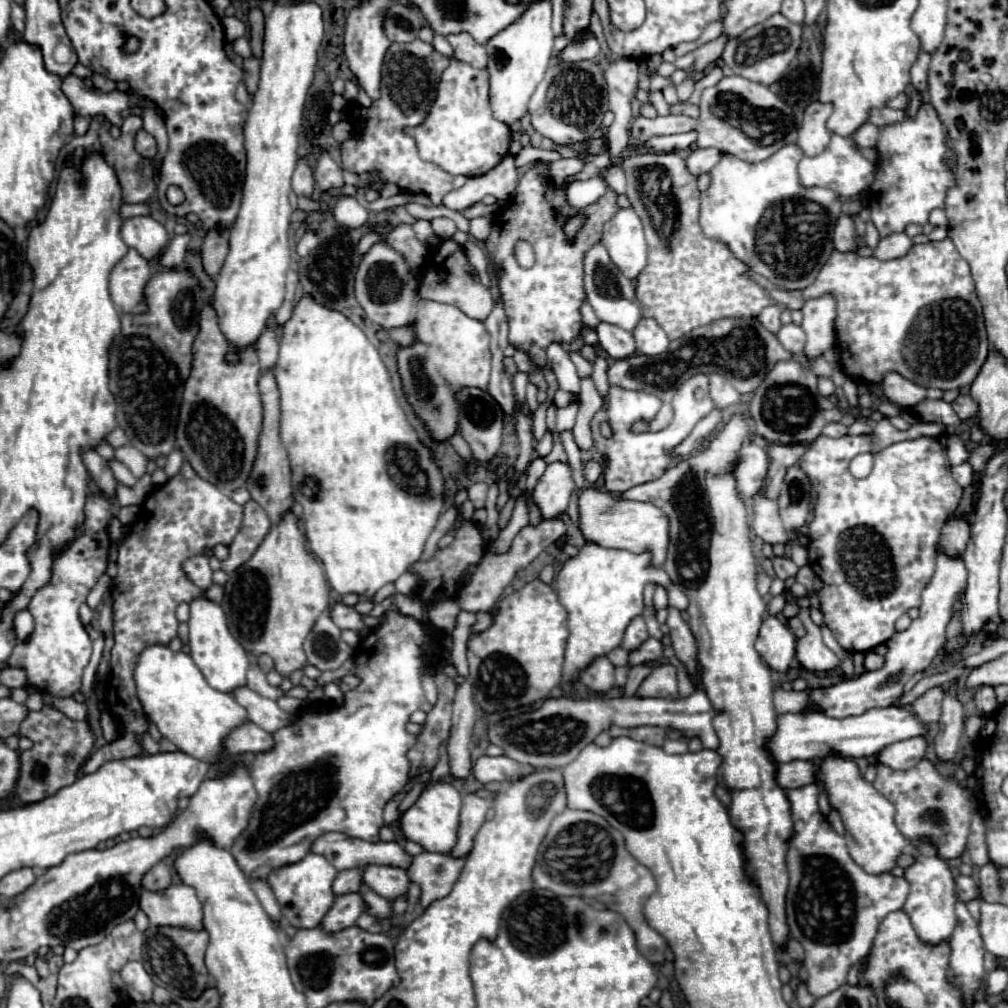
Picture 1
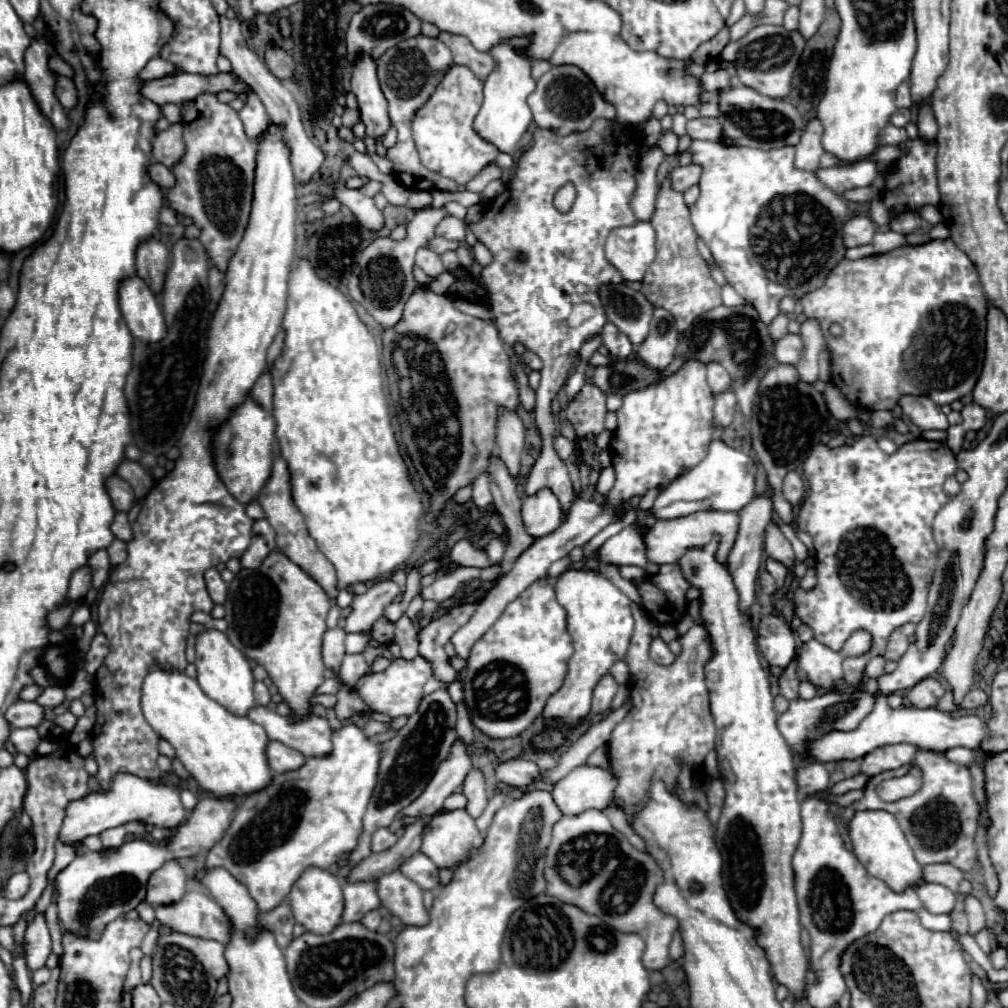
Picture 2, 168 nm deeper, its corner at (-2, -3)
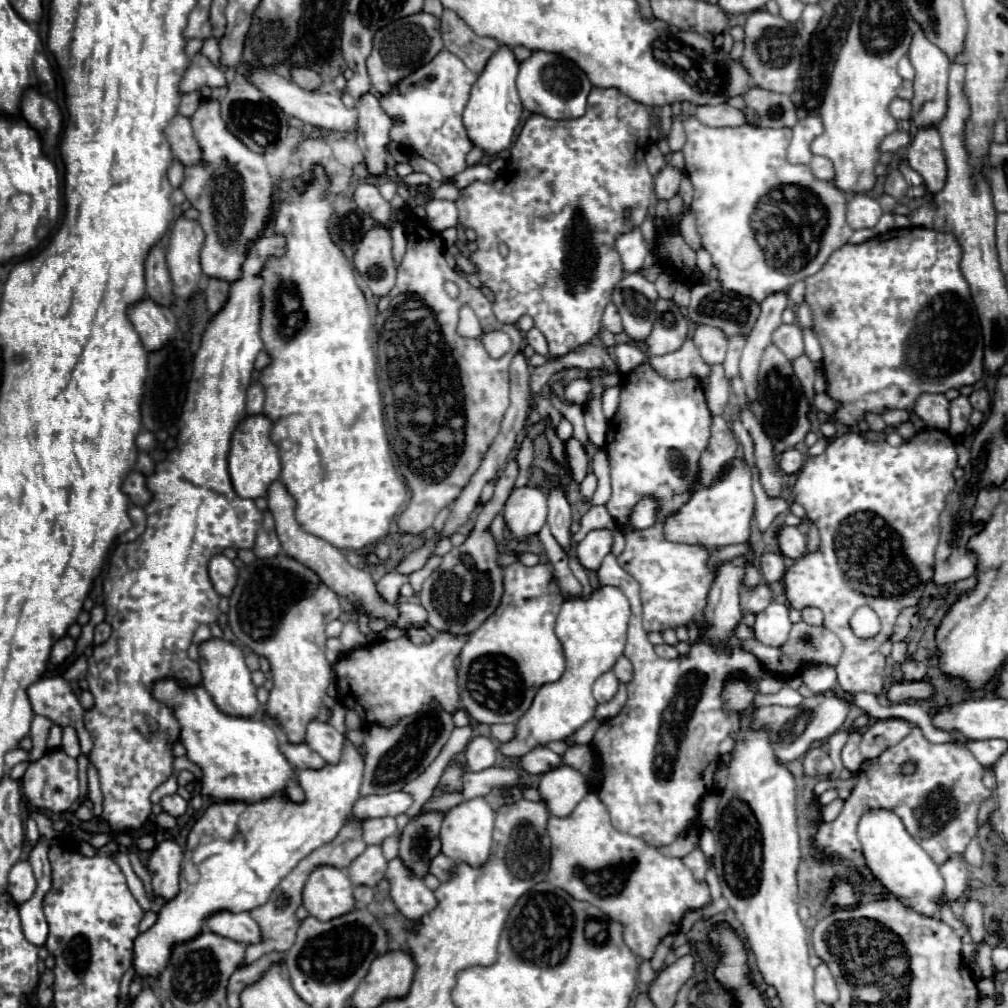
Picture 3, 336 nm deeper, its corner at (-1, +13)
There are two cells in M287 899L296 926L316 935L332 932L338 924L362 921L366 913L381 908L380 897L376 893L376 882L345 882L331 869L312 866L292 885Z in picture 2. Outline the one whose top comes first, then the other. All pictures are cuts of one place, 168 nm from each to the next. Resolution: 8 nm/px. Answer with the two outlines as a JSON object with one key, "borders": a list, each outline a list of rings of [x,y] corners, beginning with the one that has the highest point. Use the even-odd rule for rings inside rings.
{"borders":[[[[317,866],[306,868],[296,883],[292,885],[287,899],[296,926],[300,927],[302,924],[304,926],[301,927],[302,930],[316,933],[316,935],[325,935],[341,924],[344,909],[342,880],[337,874],[333,874],[331,869],[318,868]]],[[[342,880],[342,894],[344,909],[341,923],[362,921],[366,913],[381,908],[375,881],[353,883]]]]}

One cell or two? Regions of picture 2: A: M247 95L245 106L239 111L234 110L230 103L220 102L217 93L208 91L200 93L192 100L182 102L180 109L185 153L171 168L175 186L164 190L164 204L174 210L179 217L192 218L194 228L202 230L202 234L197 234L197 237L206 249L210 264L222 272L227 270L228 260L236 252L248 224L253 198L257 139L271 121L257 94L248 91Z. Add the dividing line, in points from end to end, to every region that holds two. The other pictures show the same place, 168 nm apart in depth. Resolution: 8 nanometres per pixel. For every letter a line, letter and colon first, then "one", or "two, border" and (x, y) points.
A: two, border (238, 111), (237, 114), (243, 124), (243, 130), (256, 141)

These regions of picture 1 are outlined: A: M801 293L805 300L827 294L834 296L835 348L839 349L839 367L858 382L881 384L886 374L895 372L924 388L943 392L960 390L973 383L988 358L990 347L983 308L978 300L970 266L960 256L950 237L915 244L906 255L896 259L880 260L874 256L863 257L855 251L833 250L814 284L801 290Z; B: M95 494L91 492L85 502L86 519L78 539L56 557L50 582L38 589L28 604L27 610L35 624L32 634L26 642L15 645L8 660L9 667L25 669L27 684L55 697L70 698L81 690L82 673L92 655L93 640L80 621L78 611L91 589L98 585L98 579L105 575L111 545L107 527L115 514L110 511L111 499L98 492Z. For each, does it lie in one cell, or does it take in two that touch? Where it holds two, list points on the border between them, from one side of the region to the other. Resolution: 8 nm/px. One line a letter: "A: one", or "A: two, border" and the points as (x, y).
A: one
B: one

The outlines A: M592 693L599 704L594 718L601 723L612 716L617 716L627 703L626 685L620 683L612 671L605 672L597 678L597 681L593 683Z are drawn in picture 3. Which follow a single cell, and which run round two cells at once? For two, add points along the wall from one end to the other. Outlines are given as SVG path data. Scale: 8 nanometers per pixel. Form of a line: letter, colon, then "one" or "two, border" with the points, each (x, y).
A: two, border (620, 683), (616, 693), (608, 701), (599, 704)

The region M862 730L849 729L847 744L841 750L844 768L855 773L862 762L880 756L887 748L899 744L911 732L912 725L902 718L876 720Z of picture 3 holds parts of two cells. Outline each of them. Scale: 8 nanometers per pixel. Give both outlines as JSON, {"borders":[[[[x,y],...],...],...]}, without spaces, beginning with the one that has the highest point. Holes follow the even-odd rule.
{"borders":[[[[902,718],[876,720],[875,724],[862,729],[860,751],[863,758],[874,759],[887,748],[899,744],[911,732],[912,725]]],[[[849,729],[849,738],[847,744],[841,750],[841,760],[843,761],[844,768],[855,773],[866,758],[863,758],[860,751],[860,741],[862,740],[862,731]]]]}

